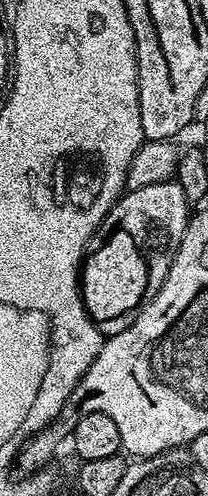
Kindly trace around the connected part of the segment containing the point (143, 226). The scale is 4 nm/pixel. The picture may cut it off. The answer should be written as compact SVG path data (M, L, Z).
M177 181L154 183L153 185L145 185L136 191L127 191L122 196L121 203L122 206L140 207L143 210L143 215L135 215L128 221L128 218L123 218L118 211L112 211L106 215L102 225L91 236L88 248L103 251L115 237L119 237L119 235L129 237L135 251L137 251L137 255L139 255L139 259L141 259L141 263L147 263L148 292L157 292L161 289L161 285L165 285L165 277L169 277L173 257L181 245L183 235L187 232L189 204L185 193Z

